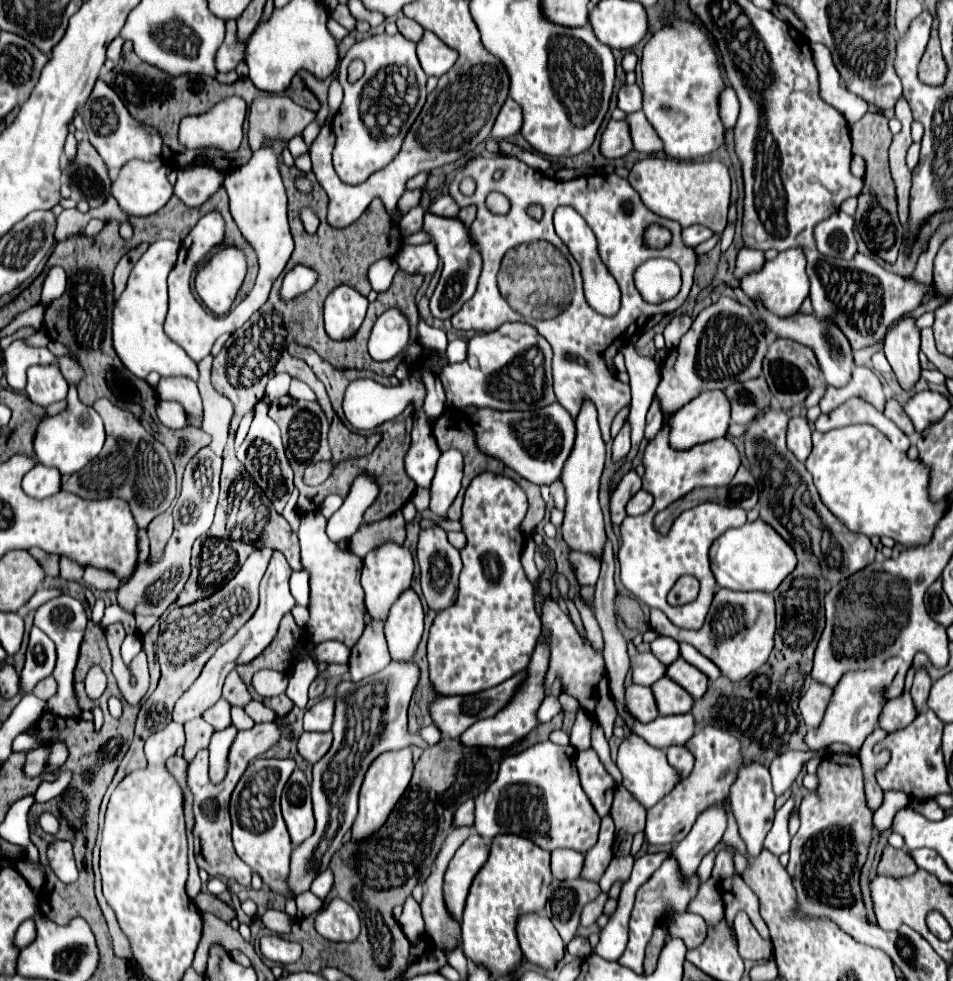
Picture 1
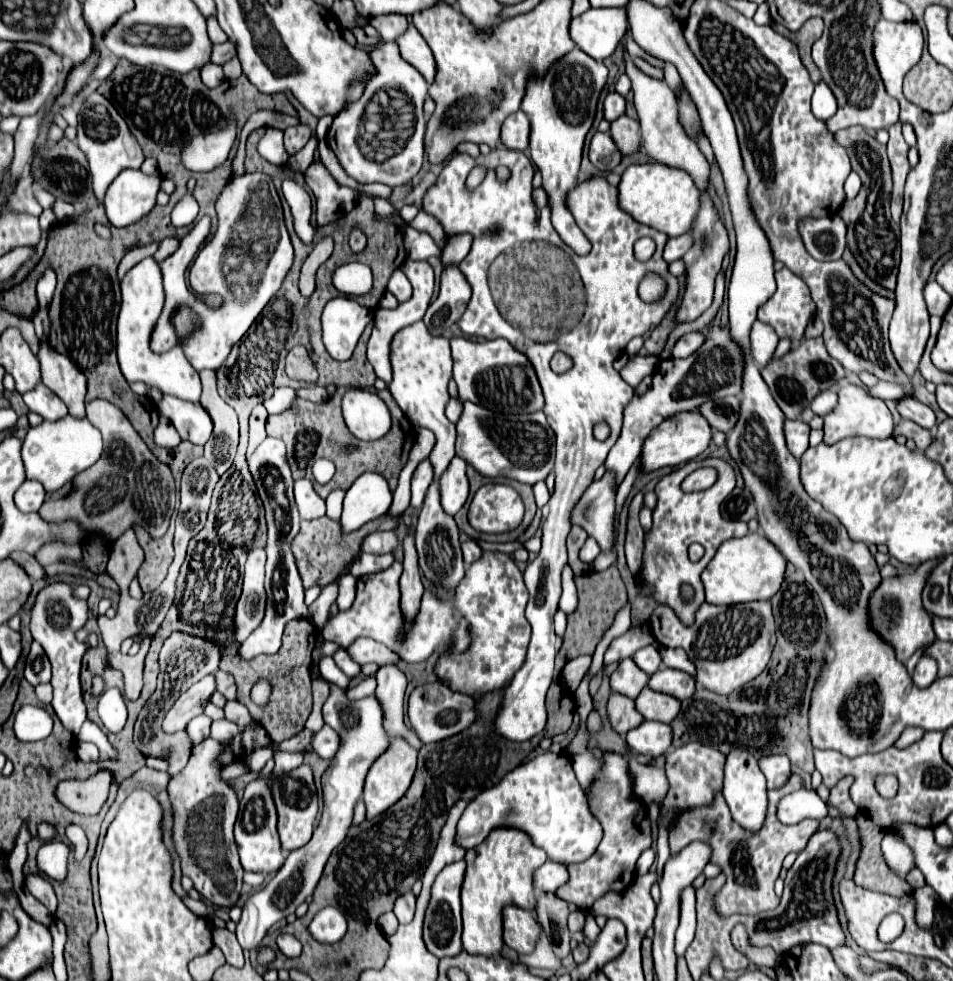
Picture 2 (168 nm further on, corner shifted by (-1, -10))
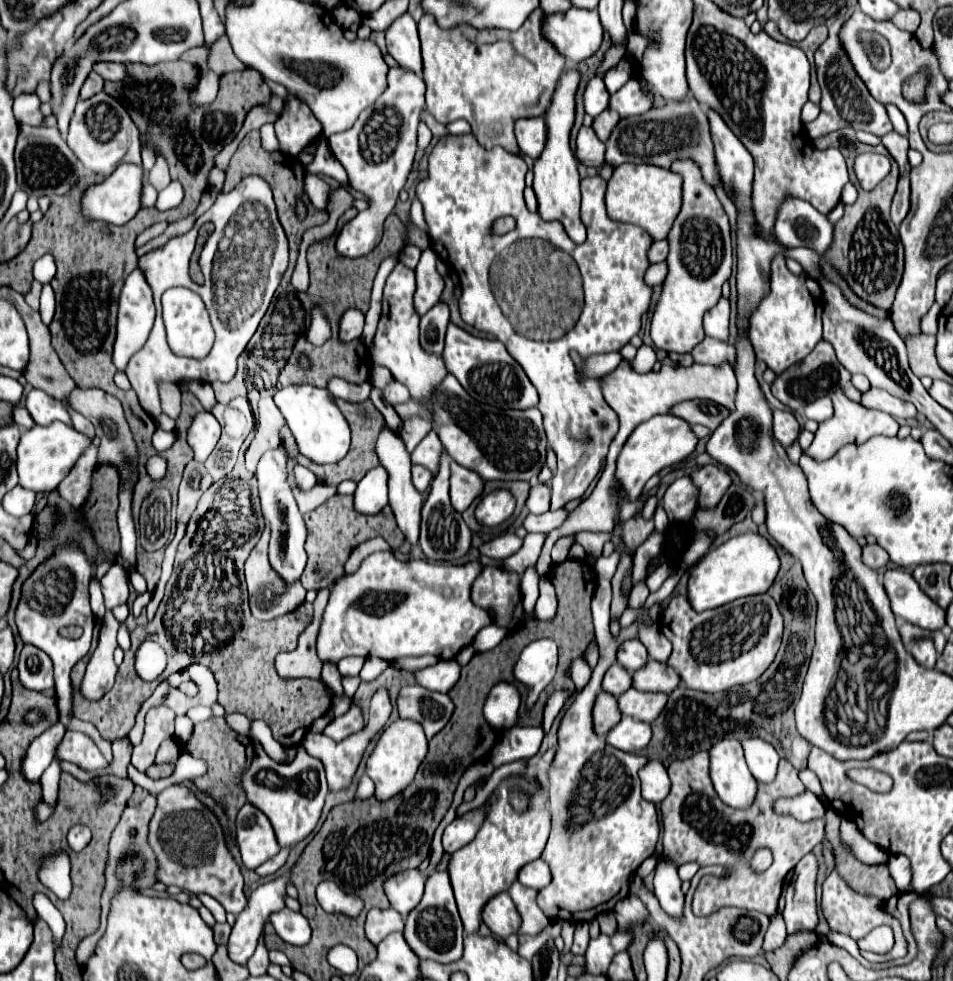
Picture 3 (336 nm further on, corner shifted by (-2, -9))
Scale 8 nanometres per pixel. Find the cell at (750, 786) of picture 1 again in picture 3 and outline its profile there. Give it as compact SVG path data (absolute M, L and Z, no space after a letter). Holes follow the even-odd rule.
M716 741L710 755L710 779L718 797L736 809L746 809L756 795L756 779L748 771L740 741Z

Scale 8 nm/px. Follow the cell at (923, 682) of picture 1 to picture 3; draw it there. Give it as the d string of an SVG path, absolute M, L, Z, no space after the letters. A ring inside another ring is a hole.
M928 637L914 639L914 643L912 643L912 647L910 647L910 653L912 653L912 657L914 657L920 665L924 665L924 667L928 667L928 669L932 669L934 663L936 663L934 643L932 643L932 639L928 639Z

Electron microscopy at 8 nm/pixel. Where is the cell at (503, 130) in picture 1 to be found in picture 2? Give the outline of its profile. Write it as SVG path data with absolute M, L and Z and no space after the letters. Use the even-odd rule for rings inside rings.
M521 110L503 122L501 142L509 150L525 150L529 146L529 120Z

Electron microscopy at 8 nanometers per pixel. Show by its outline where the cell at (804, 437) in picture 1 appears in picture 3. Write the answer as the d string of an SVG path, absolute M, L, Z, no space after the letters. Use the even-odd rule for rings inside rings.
M774 409L772 415L774 415L774 427L772 427L774 439L778 439L782 447L792 445L800 435L798 419L790 411L782 411L782 409Z

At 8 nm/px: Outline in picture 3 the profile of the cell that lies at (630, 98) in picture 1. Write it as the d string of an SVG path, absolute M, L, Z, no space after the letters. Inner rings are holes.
M592 77L586 85L586 91L582 95L582 103L584 103L584 111L586 115L600 115L604 109L608 109L608 91L604 87L604 81L602 77Z

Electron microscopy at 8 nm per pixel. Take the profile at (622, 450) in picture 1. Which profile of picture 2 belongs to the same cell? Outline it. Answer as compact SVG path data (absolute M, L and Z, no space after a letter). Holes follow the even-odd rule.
M605 470L605 474L599 480L593 480L591 486L585 490L571 516L573 524L583 526L587 534L597 540L601 552L613 550L615 494L617 494L615 472Z

